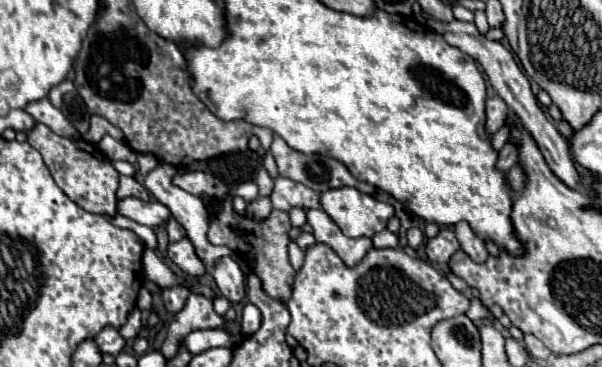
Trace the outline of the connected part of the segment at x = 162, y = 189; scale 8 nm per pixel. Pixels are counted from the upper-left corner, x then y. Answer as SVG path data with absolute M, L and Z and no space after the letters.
M159 163L159 165L157 165L157 175L153 177L153 183L151 183L151 173L145 177L145 187L147 187L149 193L153 193L153 197L155 197L159 203L163 203L165 207L169 207L169 211L173 213L173 217L175 217L177 221L181 221L181 225L185 227L185 231L187 231L191 243L195 245L197 255L203 259L203 263L205 263L205 265L213 265L213 261L217 261L217 259L223 257L223 255L231 255L233 251L227 246L215 246L207 241L205 235L207 235L207 229L209 229L209 213L207 213L205 205L201 203L199 197L195 197L195 195L191 195L191 193L179 189L179 187L173 183L173 178L177 173L178 170L173 167L173 165Z

